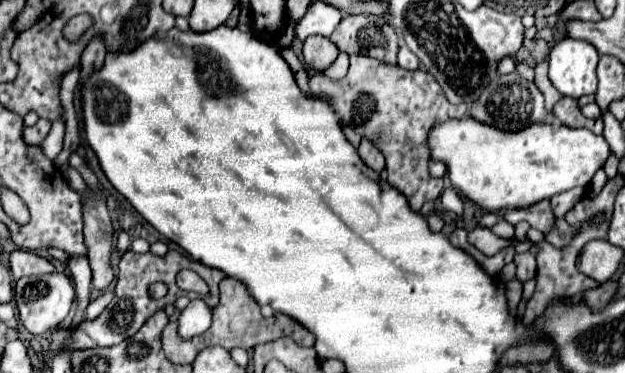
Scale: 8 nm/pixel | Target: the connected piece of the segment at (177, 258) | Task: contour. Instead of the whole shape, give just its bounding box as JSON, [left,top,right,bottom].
[71,250,227,352]

